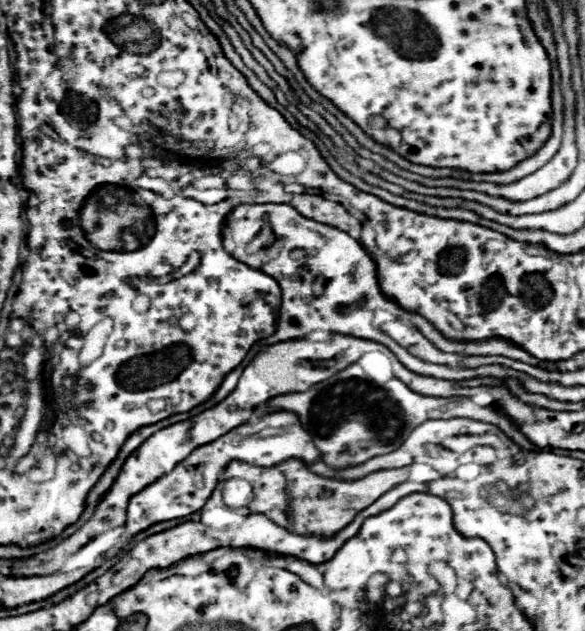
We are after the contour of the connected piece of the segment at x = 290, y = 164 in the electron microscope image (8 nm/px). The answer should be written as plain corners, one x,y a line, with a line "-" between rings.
288,152
284,156
280,157
280,159
272,161
268,167
276,173
284,171
284,174
296,175
304,170
305,165
299,154

